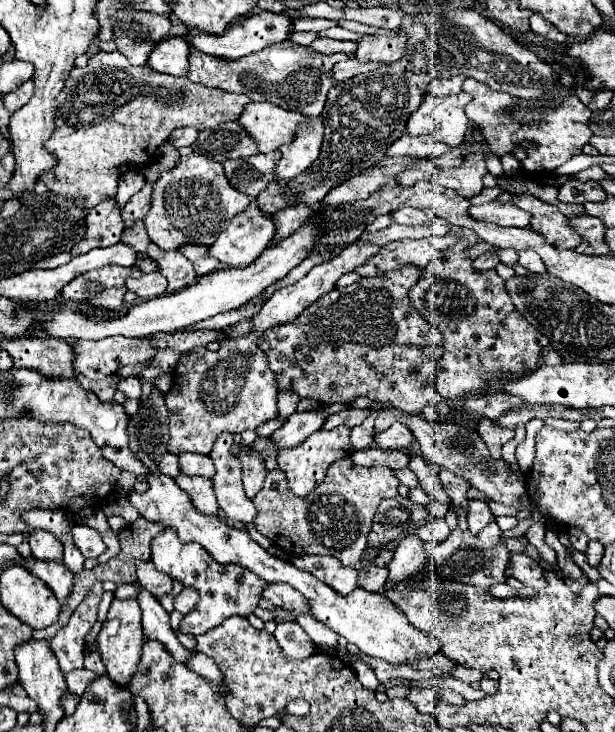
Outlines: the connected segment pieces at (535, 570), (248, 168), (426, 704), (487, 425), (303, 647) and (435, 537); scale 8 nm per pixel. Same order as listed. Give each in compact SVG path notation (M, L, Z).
M516 553L516 555L512 557L510 567L508 567L508 573L510 573L514 579L522 581L524 585L528 585L528 587L532 587L532 589L536 589L536 591L548 587L546 579L544 579L542 567L540 567L534 559L530 559L528 555L524 555L524 553Z
M272 151L268 155L258 153L246 159L228 159L224 163L226 177L232 187L250 197L256 197L276 175L276 165L280 157L282 157L280 151Z
M422 685L422 687L412 687L412 689L408 691L406 699L408 699L420 713L434 713L434 709L442 703L442 701L438 699L438 695L440 695L438 689Z
M482 419L476 431L480 433L480 437L482 437L484 443L488 445L492 457L496 457L496 459L502 457L502 445L508 443L508 441L514 437L514 431L512 431L512 429L498 427L498 425L492 423L490 419Z
M278 623L274 639L288 659L306 659L316 651L312 639L298 623Z
M430 519L426 525L416 529L414 535L418 535L424 543L428 543L428 541L444 541L450 535L450 527L446 525L444 519Z

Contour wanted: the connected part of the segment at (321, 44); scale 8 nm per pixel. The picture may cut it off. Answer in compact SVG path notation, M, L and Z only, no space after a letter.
M318 37L314 43L308 45L308 49L316 51L316 53L324 53L324 55L330 55L330 53L354 55L358 45L352 43L352 41L334 41L334 39L328 39L328 37Z

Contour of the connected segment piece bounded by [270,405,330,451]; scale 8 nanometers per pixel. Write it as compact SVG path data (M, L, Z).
M320 405L318 409L310 409L306 413L294 413L288 417L288 421L270 435L270 441L276 443L278 451L284 447L294 447L300 445L308 435L312 435L314 431L322 429L324 421L330 417L330 413L326 411L328 405Z

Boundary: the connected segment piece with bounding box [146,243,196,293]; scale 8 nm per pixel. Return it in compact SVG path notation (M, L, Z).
M150 243L148 251L146 251L154 261L158 261L160 265L160 273L168 279L168 293L180 291L188 285L192 285L196 281L196 273L192 263L180 253L166 253L162 251L158 245Z

